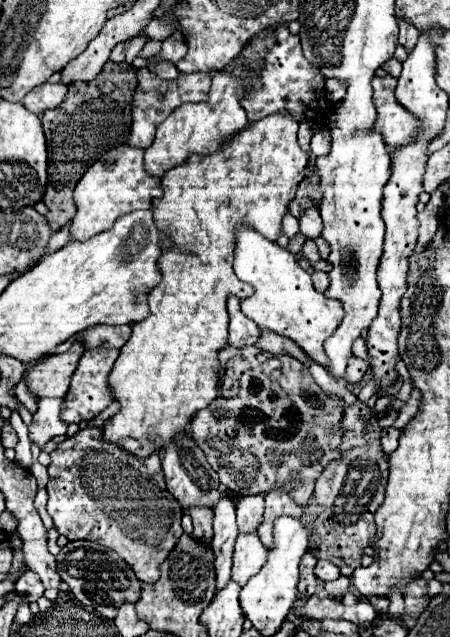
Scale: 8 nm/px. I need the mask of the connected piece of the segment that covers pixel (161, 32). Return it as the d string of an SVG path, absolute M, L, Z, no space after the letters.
M154 18L146 28L144 28L144 34L152 40L166 40L170 34L174 32L174 26L170 24L170 20L160 20L160 18Z

